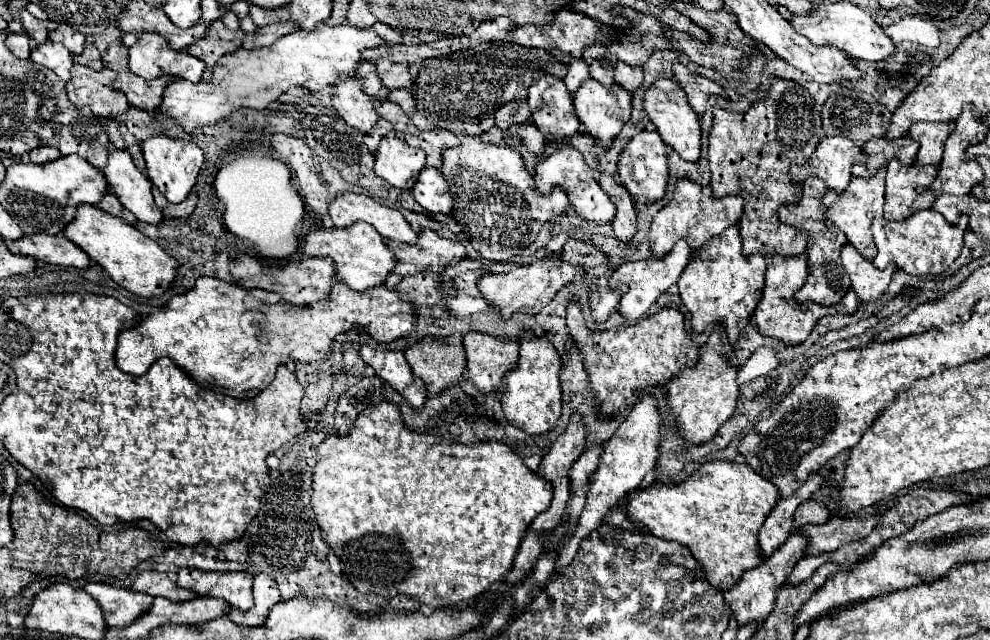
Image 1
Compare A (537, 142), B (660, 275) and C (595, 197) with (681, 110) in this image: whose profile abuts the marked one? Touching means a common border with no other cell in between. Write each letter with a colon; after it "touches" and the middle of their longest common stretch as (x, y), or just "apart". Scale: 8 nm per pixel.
A: apart
B: apart
C: apart

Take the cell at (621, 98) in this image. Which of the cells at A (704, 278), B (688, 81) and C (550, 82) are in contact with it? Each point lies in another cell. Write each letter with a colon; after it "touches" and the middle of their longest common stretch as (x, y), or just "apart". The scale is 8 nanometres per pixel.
A: apart
B: apart
C: touches (576, 113)

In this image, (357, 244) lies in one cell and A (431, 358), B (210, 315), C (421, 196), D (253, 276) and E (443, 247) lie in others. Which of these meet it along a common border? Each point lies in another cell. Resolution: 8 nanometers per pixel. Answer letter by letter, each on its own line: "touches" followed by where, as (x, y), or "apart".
A: apart
B: touches (358, 290)
C: apart
D: touches (326, 257)
E: touches (392, 254)

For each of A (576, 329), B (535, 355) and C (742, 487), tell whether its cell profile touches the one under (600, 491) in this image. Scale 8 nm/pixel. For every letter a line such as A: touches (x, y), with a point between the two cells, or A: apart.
A: touches (637, 400)
B: apart
C: touches (628, 493)

